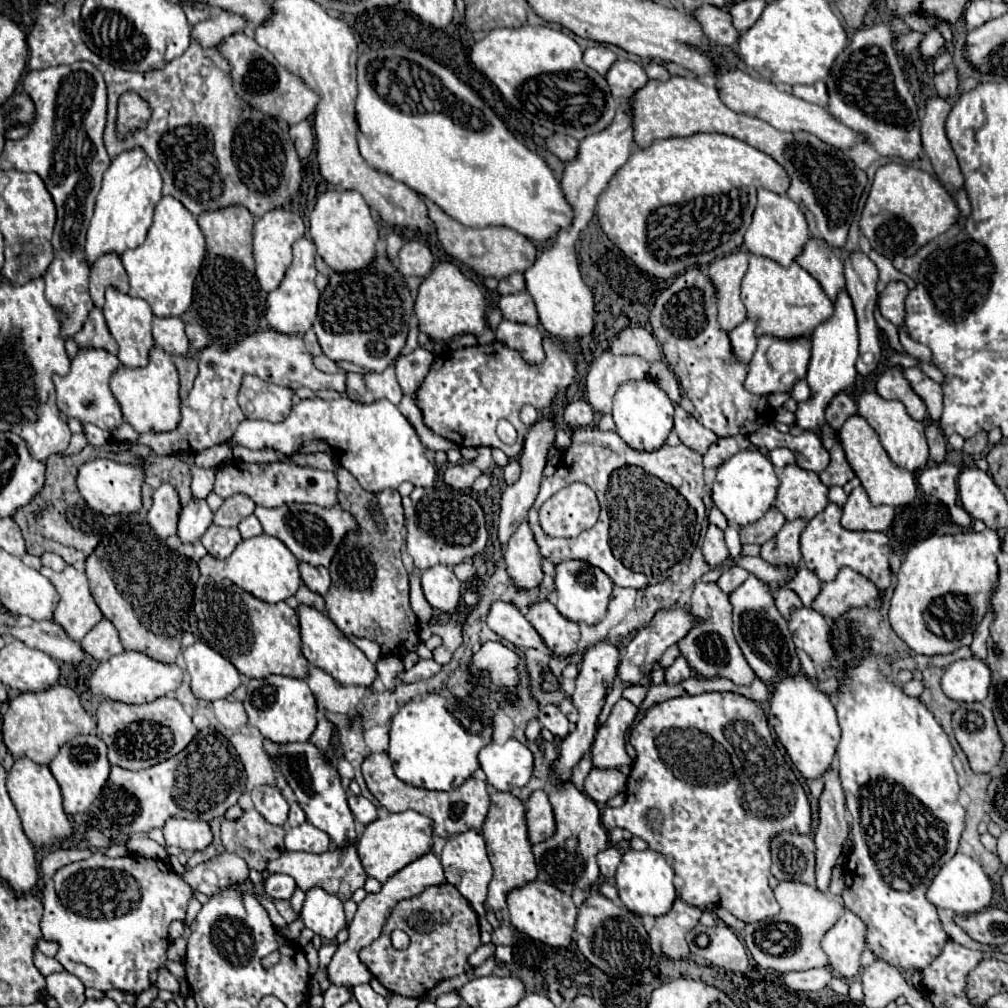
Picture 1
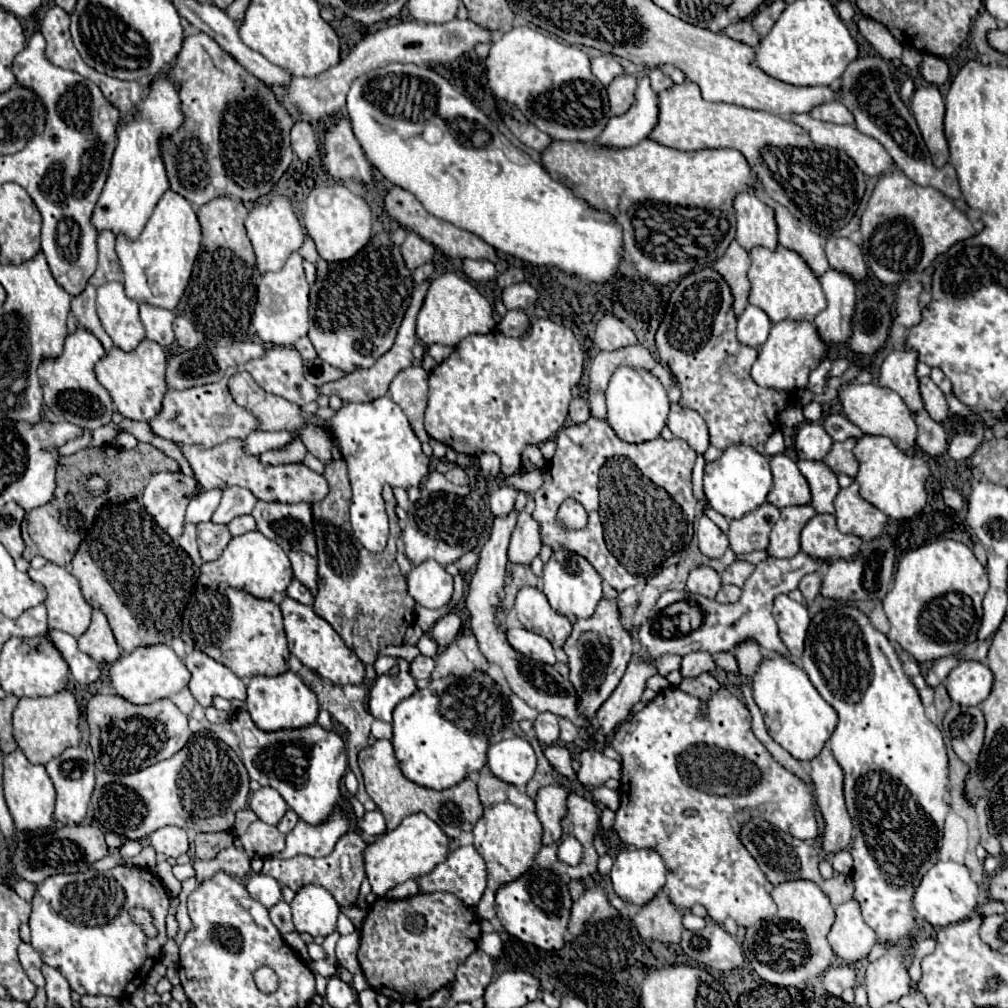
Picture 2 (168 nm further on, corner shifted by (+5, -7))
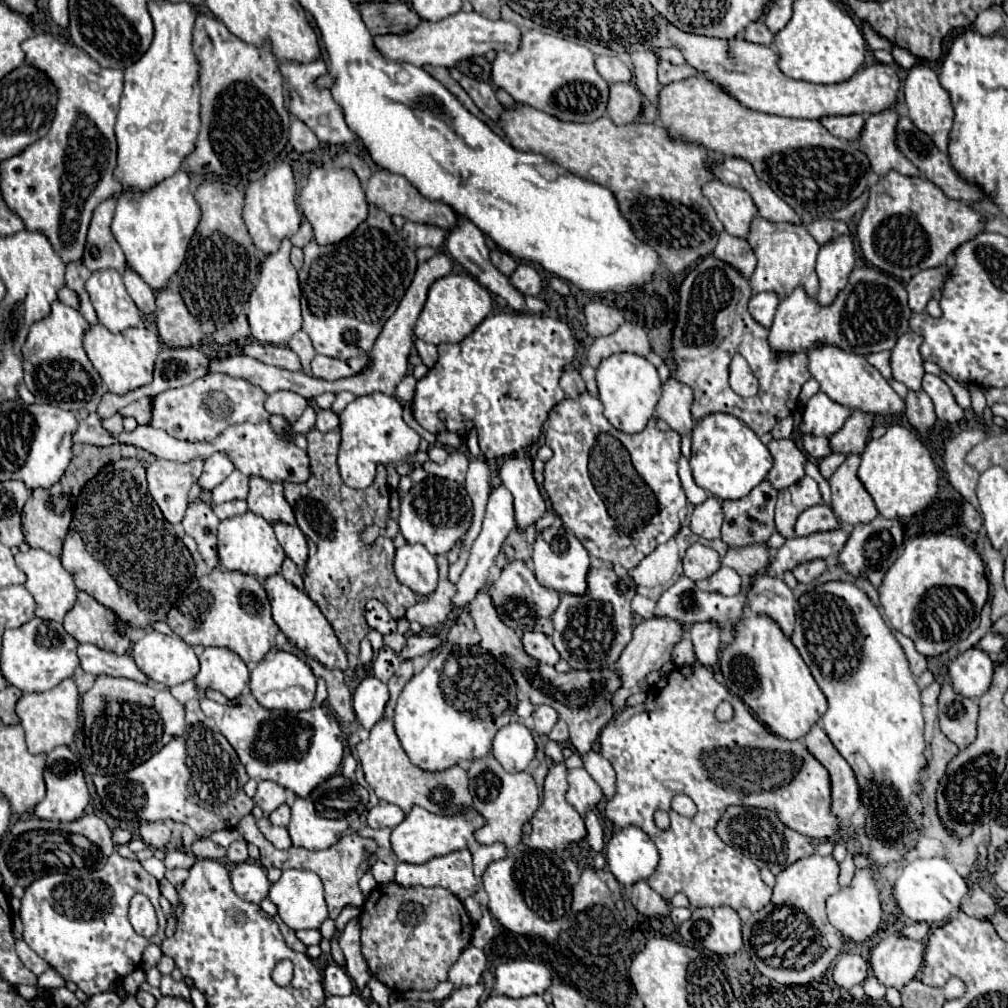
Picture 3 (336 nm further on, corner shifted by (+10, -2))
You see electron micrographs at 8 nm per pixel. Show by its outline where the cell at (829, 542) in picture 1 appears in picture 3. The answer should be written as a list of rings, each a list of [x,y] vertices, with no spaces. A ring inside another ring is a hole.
[[[815,505],[815,507],[809,507],[805,509],[797,523],[795,523],[795,535],[797,537],[805,537],[805,535],[813,535],[817,531],[835,531],[839,527],[831,507],[827,505]]]

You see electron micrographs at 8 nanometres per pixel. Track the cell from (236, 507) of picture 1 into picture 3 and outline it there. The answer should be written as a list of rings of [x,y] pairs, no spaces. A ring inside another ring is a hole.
[[[233,471],[221,485],[217,485],[211,491],[213,495],[211,505],[221,505],[227,501],[235,501],[235,499],[247,499],[247,493],[249,493],[249,479],[241,475],[239,471]]]

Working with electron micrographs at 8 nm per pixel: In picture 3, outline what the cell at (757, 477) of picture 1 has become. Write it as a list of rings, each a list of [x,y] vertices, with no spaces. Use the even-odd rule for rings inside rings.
[[[713,413],[699,421],[693,429],[693,447],[691,447],[691,471],[699,487],[709,495],[723,501],[737,501],[751,493],[769,473],[773,457],[769,449],[759,441],[759,437],[743,425],[737,417],[725,413]]]

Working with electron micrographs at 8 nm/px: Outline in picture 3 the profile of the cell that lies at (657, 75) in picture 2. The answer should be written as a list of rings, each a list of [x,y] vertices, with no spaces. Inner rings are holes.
[[[659,61],[659,83],[661,85],[667,85],[667,83],[673,83],[673,81],[681,81],[681,79],[687,79],[687,77],[693,77],[697,75],[695,69],[691,69],[689,65],[671,65],[667,61]]]

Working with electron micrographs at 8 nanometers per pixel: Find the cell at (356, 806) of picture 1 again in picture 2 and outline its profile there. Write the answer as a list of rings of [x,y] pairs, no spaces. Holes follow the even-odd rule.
[[[380,810],[366,812],[364,818],[358,822],[358,826],[364,830],[364,834],[368,838],[378,838],[378,836],[382,836],[386,832],[386,820],[384,820]]]

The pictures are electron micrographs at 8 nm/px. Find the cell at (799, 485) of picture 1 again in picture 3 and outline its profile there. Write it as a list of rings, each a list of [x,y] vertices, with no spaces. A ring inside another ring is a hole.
[[[773,439],[769,443],[769,451],[773,455],[773,467],[767,475],[767,481],[777,491],[791,487],[793,483],[805,477],[805,471],[803,471],[805,455],[797,449],[793,439]]]

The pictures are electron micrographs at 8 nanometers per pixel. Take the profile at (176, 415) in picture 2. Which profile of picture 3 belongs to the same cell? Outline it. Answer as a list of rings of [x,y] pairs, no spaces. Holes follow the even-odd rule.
[[[205,375],[191,385],[163,391],[161,395],[153,397],[153,419],[151,425],[155,429],[163,429],[173,437],[189,439],[189,441],[203,441],[213,439],[225,427],[237,425],[237,423],[263,423],[269,419],[269,413],[265,411],[263,403],[267,399],[267,393],[261,391],[261,387],[245,381],[245,379],[233,379],[231,375]]]

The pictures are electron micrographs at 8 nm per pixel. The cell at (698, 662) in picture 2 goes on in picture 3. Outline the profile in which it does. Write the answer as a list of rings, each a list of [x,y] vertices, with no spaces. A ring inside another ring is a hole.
[[[695,623],[689,631],[689,637],[693,641],[693,653],[697,661],[705,667],[717,665],[721,629],[713,623]]]

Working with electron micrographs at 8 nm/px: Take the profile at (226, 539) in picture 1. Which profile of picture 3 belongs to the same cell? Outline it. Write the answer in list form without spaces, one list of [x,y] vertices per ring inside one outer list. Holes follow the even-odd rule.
[[[195,501],[193,505],[189,505],[189,509],[185,513],[183,527],[185,527],[185,533],[191,535],[197,541],[203,561],[209,567],[215,567],[217,565],[217,527],[219,527],[219,519],[213,513],[213,509],[203,501]]]

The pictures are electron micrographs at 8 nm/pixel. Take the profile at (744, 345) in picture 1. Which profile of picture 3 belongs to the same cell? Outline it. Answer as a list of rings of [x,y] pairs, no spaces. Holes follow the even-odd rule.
[[[757,293],[749,299],[749,313],[757,323],[769,329],[773,323],[777,305],[779,305],[779,297],[775,293]]]

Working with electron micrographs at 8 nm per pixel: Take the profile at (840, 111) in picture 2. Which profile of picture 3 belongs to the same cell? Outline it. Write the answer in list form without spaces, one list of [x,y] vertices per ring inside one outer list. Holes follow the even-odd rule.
[[[833,115],[819,119],[819,123],[835,137],[855,141],[859,137],[859,131],[863,127],[863,115]]]

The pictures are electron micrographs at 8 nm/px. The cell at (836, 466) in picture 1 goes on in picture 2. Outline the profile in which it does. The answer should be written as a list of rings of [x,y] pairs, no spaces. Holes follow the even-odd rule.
[[[846,438],[844,442],[834,442],[832,450],[824,456],[824,462],[838,474],[838,472],[844,472],[848,474],[850,478],[856,478],[856,472],[858,472],[858,460],[852,452],[852,448],[856,446],[858,438]]]

